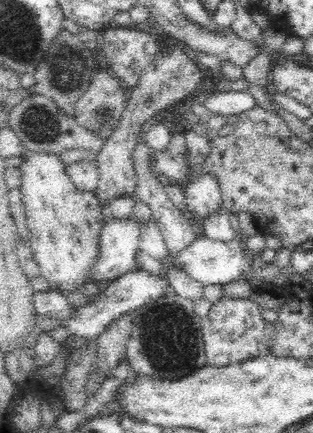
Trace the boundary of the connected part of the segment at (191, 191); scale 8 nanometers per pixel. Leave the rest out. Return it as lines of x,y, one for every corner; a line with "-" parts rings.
201,174
195,176
184,190
185,198
181,207
191,212
193,218
204,219
210,212
215,212
221,202
221,188
216,176

